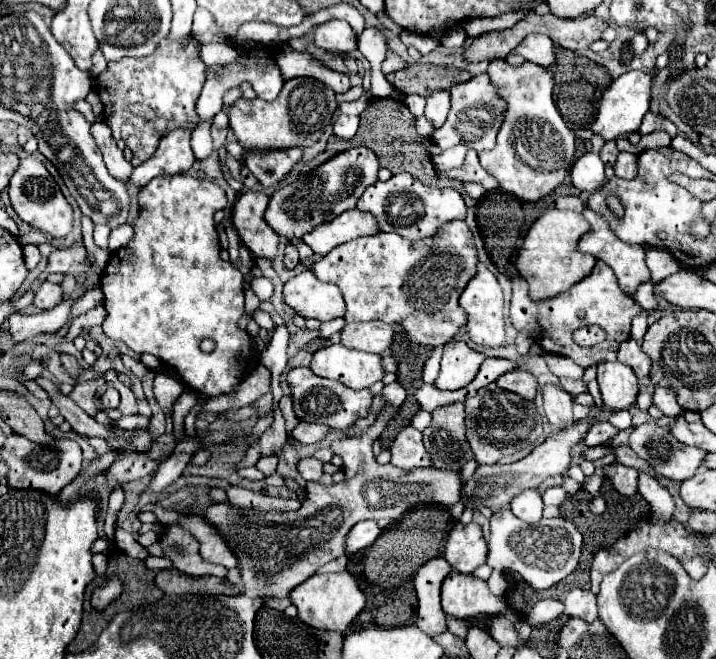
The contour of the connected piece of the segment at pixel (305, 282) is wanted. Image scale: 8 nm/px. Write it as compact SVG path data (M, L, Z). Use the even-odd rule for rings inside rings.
M308 269L284 285L284 301L302 317L314 317L318 321L332 321L344 317L344 299L340 295L340 289L334 283L324 283L316 279L316 275L312 275L312 271Z

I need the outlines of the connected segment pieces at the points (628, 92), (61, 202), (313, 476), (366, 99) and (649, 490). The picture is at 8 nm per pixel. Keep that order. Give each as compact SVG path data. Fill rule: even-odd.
M628 71L624 75L620 75L602 95L600 99L600 109L598 109L598 117L596 121L590 125L590 129L594 133L598 133L600 137L608 139L616 139L624 133L634 133L638 131L642 117L648 111L650 105L650 85L652 85L652 75L644 73L644 71Z
M24 157L20 161L16 173L10 179L8 193L10 193L10 203L12 203L14 211L30 227L34 227L38 231L44 231L44 233L52 235L54 239L66 239L66 235L72 231L72 221L74 221L72 207L64 199L62 191L58 189L56 181L46 171L46 167L42 165L42 161L36 161L32 157Z
M310 457L310 459L302 459L300 463L298 463L298 473L302 475L302 479L306 479L306 481L320 481L320 477L322 477L322 461L318 461L316 457Z
M366 91L360 99L352 101L352 103L341 103L338 105L338 108L343 114L360 116L364 109L368 107L370 101L372 101L372 95Z
M640 473L638 479L638 493L648 501L652 515L656 517L656 521L668 521L674 513L674 499L670 497L670 493L648 473Z

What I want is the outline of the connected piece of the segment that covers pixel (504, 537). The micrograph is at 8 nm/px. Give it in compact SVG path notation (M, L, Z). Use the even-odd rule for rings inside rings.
M498 509L490 519L490 543L488 565L498 571L516 571L534 589L548 589L566 579L578 565L582 533L574 523L556 517L542 519L536 525L528 525L512 515L510 509Z

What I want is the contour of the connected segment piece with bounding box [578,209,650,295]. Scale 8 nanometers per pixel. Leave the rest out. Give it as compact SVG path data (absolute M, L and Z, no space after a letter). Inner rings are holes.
M584 209L584 217L588 219L588 223L590 223L592 229L590 229L590 233L586 233L586 235L580 239L578 249L580 249L582 253L590 253L590 255L594 255L596 259L604 261L606 265L610 265L610 267L614 269L616 277L618 277L620 289L622 289L624 293L628 293L628 295L634 295L640 285L644 285L644 283L650 281L650 269L648 269L646 259L644 259L644 249L642 249L640 245L628 245L628 243L620 241L620 239L616 237L616 233L608 227L608 221L604 219L604 215L594 213L592 209Z

